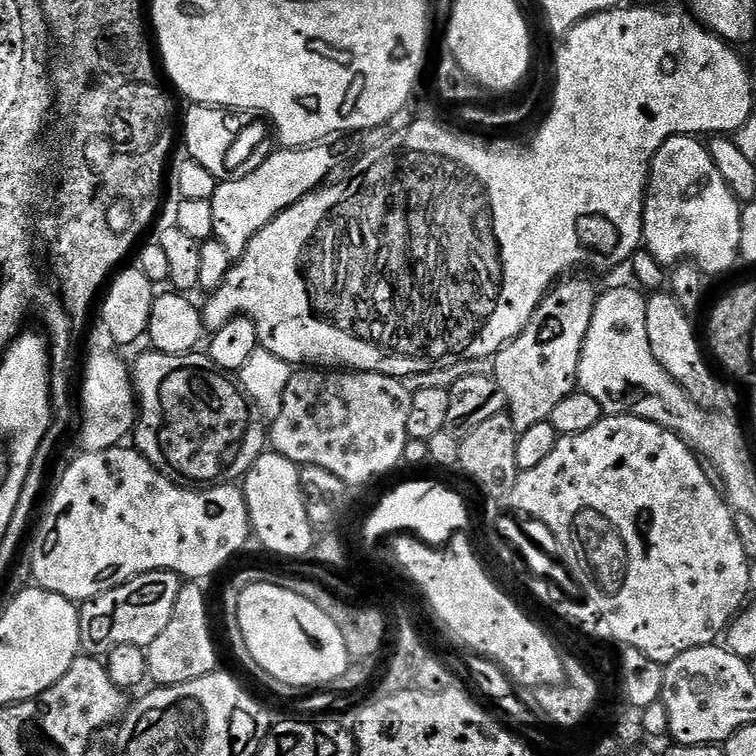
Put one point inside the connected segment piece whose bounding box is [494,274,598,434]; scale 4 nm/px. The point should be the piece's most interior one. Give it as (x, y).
(538, 368)

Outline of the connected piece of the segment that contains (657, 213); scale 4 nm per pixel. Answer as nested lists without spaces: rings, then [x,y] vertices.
[[[671,136],[656,151],[648,174],[648,187],[644,193],[644,238],[643,247],[659,264],[675,266],[681,262],[691,262],[705,277],[720,276],[731,270],[740,260],[741,201],[726,186],[726,178],[718,174],[718,166],[713,162],[707,147],[694,136]]]

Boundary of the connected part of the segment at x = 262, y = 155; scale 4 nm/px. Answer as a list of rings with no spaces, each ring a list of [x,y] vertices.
[[[197,104],[189,109],[184,116],[187,155],[194,162],[206,166],[206,170],[210,170],[217,181],[237,180],[246,178],[246,174],[254,174],[254,170],[258,170],[258,166],[262,166],[262,162],[266,162],[266,158],[274,150],[269,125],[257,113],[213,108],[211,104]]]

